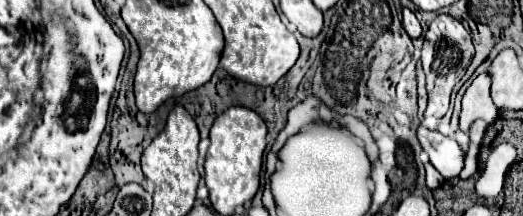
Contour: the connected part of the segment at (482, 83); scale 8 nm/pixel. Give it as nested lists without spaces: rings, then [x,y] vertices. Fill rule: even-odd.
[[[481,73],[463,95],[463,109],[459,115],[459,127],[469,131],[471,123],[477,119],[485,119],[493,123],[499,117],[499,109],[491,99],[491,79],[487,73]]]

